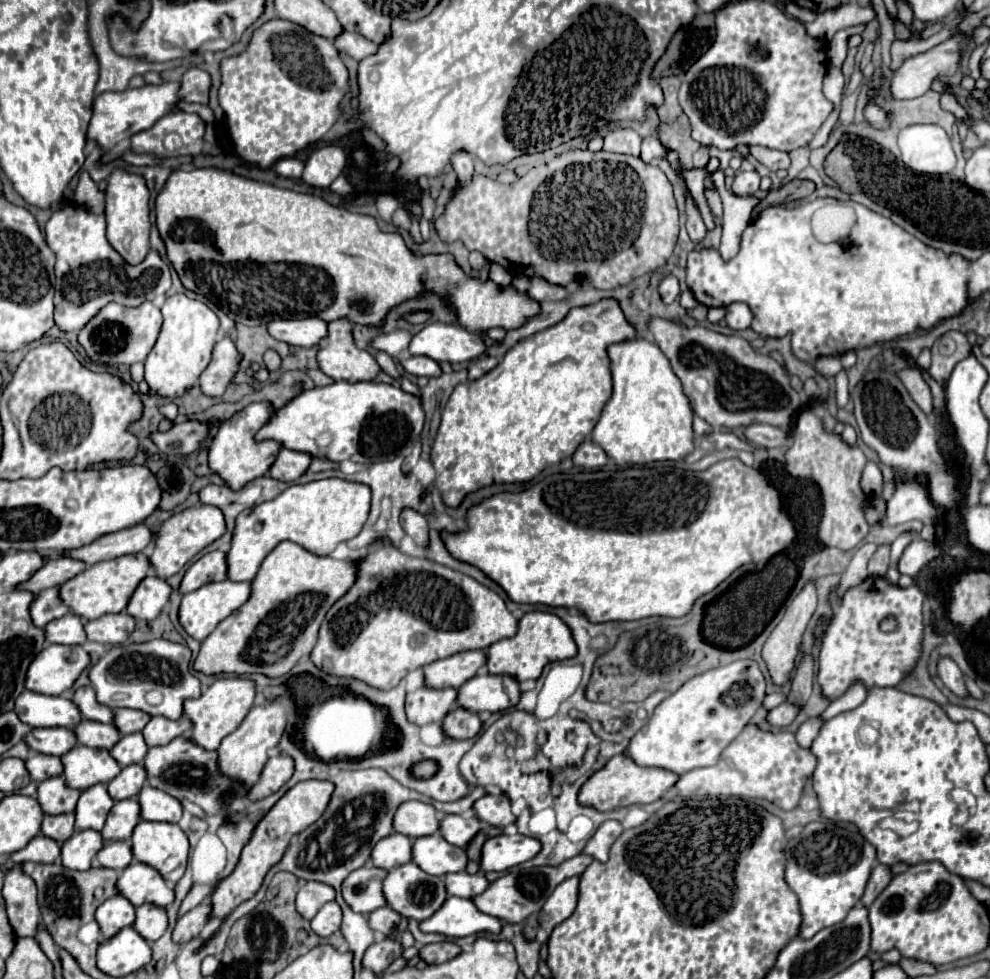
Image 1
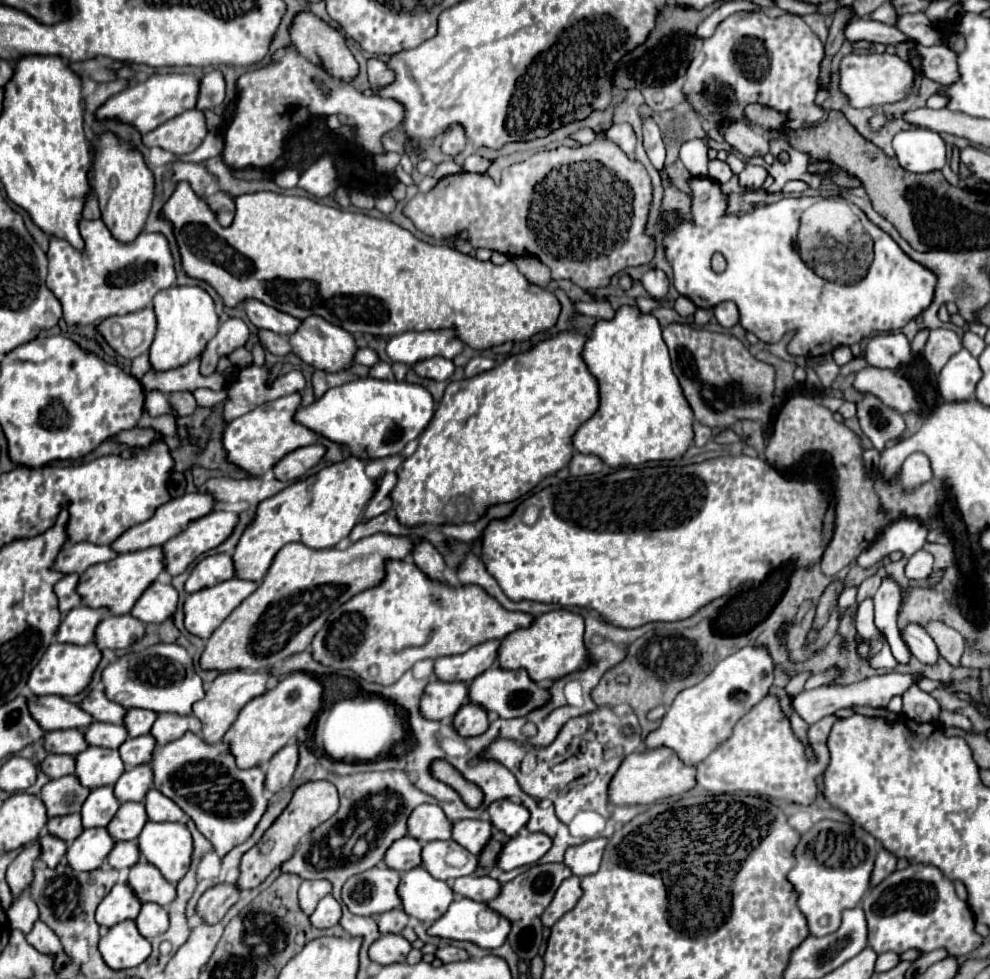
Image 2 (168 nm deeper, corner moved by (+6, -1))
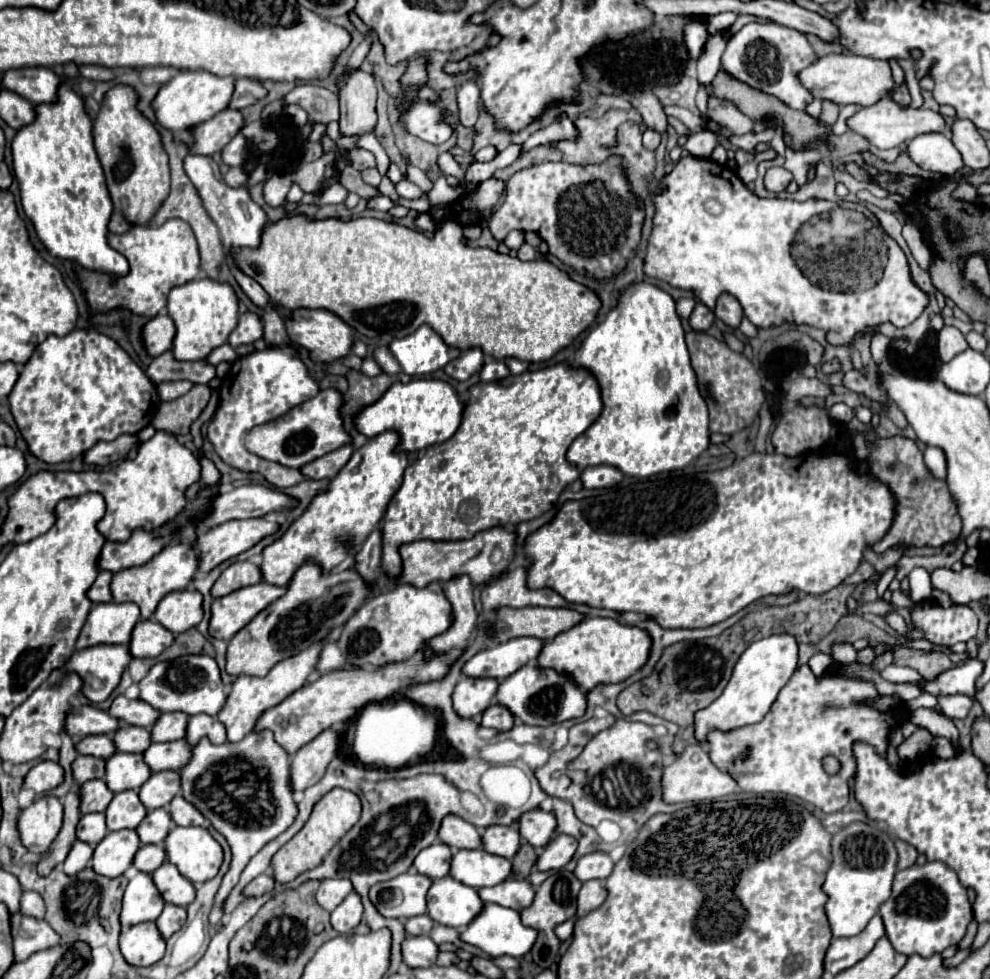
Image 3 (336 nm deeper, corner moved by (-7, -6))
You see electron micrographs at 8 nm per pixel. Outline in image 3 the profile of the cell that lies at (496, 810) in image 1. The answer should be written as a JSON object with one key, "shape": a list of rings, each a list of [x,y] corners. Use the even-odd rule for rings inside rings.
{"shape":[[[533,809],[523,813],[523,817],[519,819],[519,831],[521,837],[527,839],[535,849],[545,849],[555,833],[557,827],[557,819],[553,813],[545,813],[541,809]]]}

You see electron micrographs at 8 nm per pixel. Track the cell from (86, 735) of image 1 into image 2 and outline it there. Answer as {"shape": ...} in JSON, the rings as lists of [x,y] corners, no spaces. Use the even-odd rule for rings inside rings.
{"shape":[[[92,722],[86,732],[86,744],[102,746],[102,748],[118,748],[126,738],[126,726],[122,724],[106,724],[106,722]]]}

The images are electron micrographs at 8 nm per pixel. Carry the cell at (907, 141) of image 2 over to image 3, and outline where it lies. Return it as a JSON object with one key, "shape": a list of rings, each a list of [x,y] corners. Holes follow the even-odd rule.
{"shape":[[[923,133],[909,141],[909,157],[923,171],[955,175],[963,169],[963,159],[953,141],[943,133]]]}

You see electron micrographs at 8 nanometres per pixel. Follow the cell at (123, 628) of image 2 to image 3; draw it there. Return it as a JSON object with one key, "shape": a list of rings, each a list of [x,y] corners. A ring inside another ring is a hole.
{"shape":[[[147,619],[139,621],[131,635],[131,655],[133,657],[159,657],[175,639],[175,635],[161,623]]]}

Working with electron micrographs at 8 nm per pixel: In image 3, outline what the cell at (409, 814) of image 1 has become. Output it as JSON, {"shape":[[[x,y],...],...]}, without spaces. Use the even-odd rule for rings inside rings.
{"shape":[[[447,815],[443,819],[439,841],[453,849],[479,849],[483,845],[479,829],[457,815]]]}

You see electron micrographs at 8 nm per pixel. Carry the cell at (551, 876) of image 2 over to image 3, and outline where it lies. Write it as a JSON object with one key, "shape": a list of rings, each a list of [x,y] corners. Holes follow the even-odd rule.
{"shape":[[[565,869],[553,873],[537,889],[533,905],[521,911],[523,925],[537,931],[549,931],[567,919],[575,919],[575,901],[579,889],[581,881],[573,873]]]}

